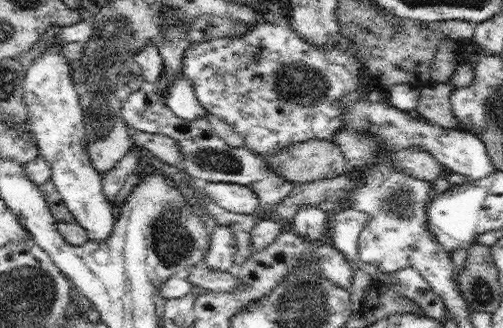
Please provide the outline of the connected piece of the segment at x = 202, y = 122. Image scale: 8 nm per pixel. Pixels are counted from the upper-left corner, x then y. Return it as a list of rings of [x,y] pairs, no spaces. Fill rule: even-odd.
[[[135,91],[125,100],[121,109],[121,116],[130,129],[140,130],[148,133],[166,135],[175,139],[183,155],[183,166],[185,173],[194,179],[203,181],[222,181],[226,183],[238,183],[250,187],[258,195],[260,210],[258,219],[278,220],[274,214],[278,203],[290,194],[294,184],[287,182],[281,175],[271,170],[256,152],[249,147],[232,147],[227,144],[211,126],[207,118],[188,121],[179,118],[166,104],[165,98],[156,91]]]

